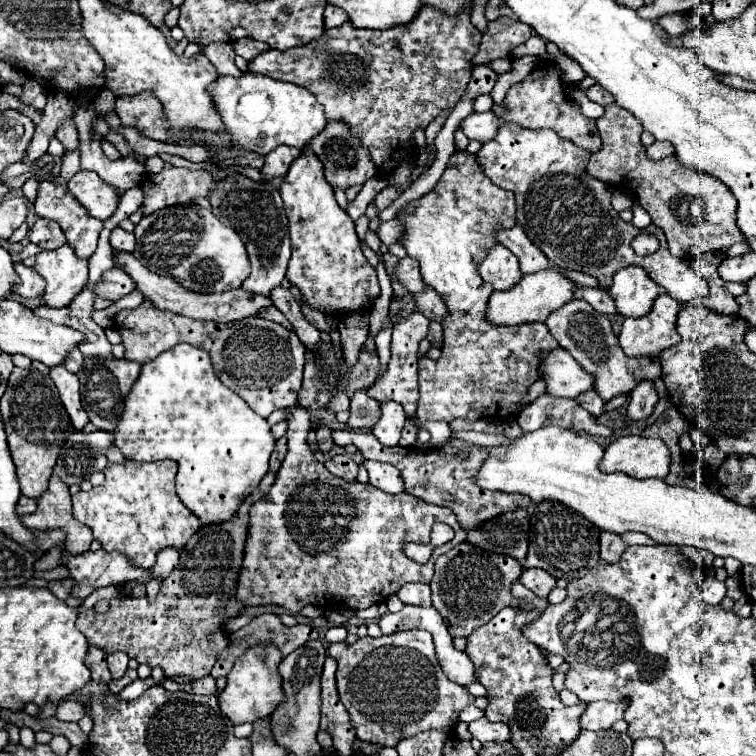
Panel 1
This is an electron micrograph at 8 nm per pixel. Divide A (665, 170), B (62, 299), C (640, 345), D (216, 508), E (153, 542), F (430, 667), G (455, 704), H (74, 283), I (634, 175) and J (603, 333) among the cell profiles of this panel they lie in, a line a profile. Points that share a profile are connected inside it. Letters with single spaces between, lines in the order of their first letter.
A I
B H
C
D
E
F G
J

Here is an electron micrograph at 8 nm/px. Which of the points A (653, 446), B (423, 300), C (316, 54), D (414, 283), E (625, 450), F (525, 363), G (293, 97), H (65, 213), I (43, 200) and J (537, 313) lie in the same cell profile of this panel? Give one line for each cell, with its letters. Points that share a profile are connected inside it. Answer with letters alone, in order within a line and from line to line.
A E
B
C
D
F
G
H I
J

